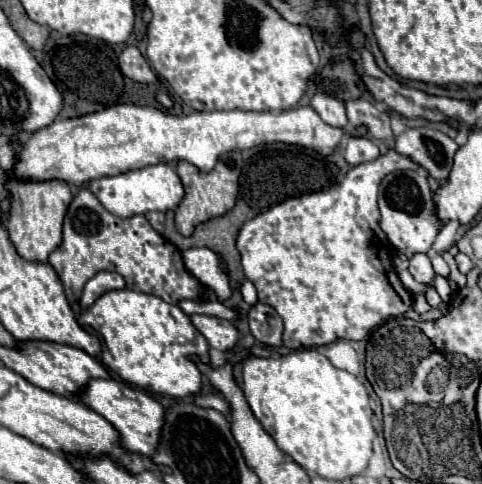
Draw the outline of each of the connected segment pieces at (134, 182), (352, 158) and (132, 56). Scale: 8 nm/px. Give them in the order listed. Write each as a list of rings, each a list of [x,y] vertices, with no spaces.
[[[154,164],[154,166],[146,166],[140,170],[132,170],[126,174],[118,174],[118,176],[104,176],[104,178],[96,178],[88,182],[88,188],[94,192],[94,196],[98,196],[100,204],[114,216],[122,216],[122,218],[130,218],[136,214],[146,214],[152,210],[172,210],[180,204],[180,200],[184,198],[184,188],[182,182],[176,174],[174,168],[170,168],[168,164]]]
[[[348,138],[344,146],[344,158],[350,166],[358,166],[380,156],[378,146],[370,138]]]
[[[128,46],[124,48],[124,52],[120,54],[118,58],[118,66],[122,70],[124,76],[136,80],[136,82],[142,82],[142,84],[150,84],[150,82],[156,82],[156,76],[150,68],[150,64],[146,62],[146,58],[138,52],[136,46]]]

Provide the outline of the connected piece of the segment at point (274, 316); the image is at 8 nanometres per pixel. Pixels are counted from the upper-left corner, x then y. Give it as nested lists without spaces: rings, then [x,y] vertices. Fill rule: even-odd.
[[[256,302],[248,312],[248,326],[256,340],[270,344],[270,346],[282,346],[282,318],[274,308],[268,304]]]

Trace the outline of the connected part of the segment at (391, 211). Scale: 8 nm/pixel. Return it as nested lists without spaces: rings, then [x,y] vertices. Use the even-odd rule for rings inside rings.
[[[400,170],[388,174],[380,184],[378,206],[382,216],[380,228],[384,230],[392,246],[402,254],[406,254],[408,258],[418,252],[426,254],[432,248],[440,230],[446,226],[446,222],[438,220],[432,190],[428,184],[428,174],[424,170]]]

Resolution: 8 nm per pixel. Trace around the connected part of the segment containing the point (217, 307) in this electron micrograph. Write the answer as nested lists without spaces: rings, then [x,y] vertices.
[[[182,300],[178,304],[186,314],[206,314],[206,316],[218,316],[226,320],[234,320],[236,312],[226,308],[222,302],[212,300],[212,302],[192,302],[192,300]]]

